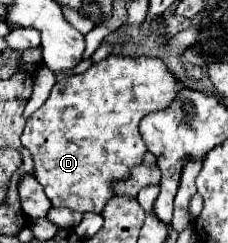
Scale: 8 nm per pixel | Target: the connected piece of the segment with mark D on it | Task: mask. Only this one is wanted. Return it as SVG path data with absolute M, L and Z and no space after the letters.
M109 55L91 65L85 73L61 77L49 99L31 115L23 131L23 145L31 151L35 161L35 177L43 185L53 207L67 207L79 213L101 213L107 201L115 195L113 185L131 177L131 167L141 165L147 153L145 141L139 133L139 123L153 111L163 111L181 91L181 79L155 57L125 57Z

